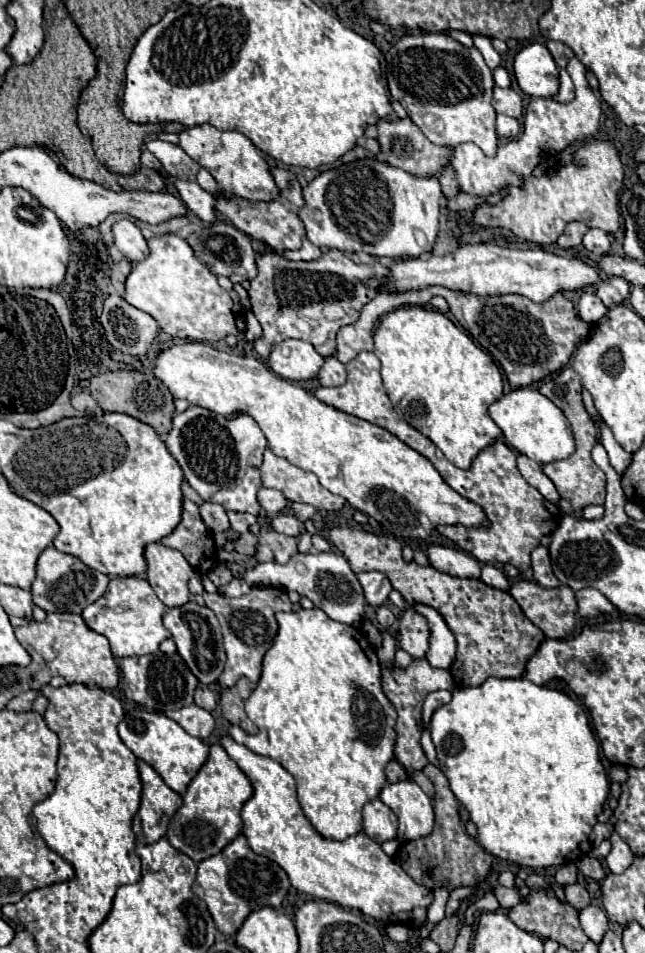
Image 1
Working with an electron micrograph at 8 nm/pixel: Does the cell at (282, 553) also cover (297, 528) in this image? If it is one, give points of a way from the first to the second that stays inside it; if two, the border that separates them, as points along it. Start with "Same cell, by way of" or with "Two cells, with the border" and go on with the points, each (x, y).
Two cells, with the border (271, 518), (272, 530), (280, 532), (285, 536), (298, 537), (299, 535), (302, 535)

